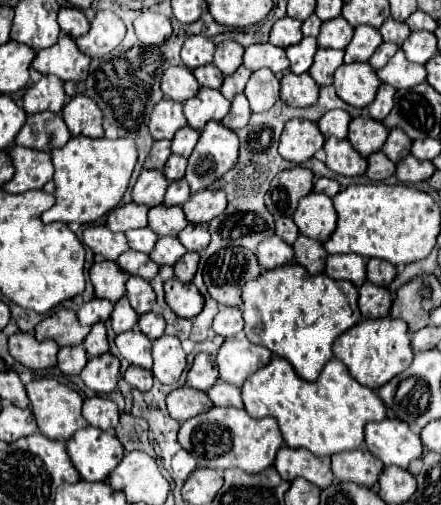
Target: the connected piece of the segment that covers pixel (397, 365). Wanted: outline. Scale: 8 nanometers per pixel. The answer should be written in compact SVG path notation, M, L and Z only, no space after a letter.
M386 316L376 320L362 320L356 326L352 326L348 332L340 334L334 340L334 356L346 364L350 374L360 384L378 390L382 384L386 384L390 378L394 378L412 364L414 352L410 346L408 326L404 324L404 320Z

